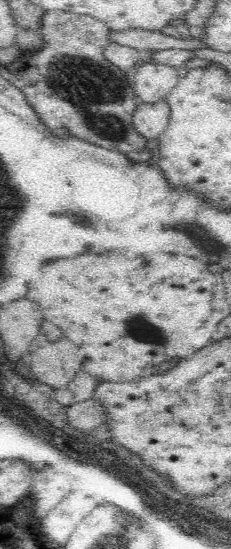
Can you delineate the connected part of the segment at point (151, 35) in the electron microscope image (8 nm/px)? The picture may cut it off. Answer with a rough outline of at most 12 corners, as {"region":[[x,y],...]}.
{"region":[[110,31],[110,41],[142,51],[205,49],[197,37],[161,31]]}

